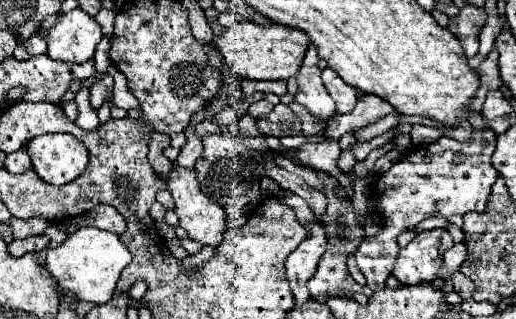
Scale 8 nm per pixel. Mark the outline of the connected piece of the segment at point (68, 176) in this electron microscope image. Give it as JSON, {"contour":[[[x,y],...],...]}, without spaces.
{"contour":[[[63,133],[33,137],[27,143],[27,153],[31,157],[33,171],[51,185],[65,185],[73,181],[89,163],[85,145],[73,135]]]}

